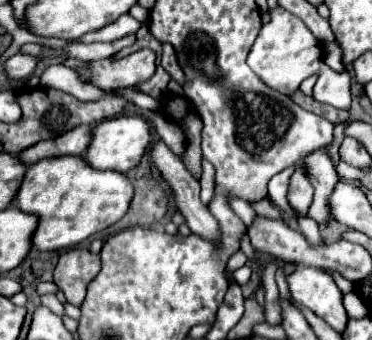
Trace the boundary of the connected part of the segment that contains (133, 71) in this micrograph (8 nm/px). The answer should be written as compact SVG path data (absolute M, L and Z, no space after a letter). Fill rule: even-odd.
M144 48L124 58L104 58L91 62L64 60L64 64L75 71L84 65L89 66L92 72L91 83L103 90L110 90L130 87L131 84L140 84L152 78L154 60L156 54Z

